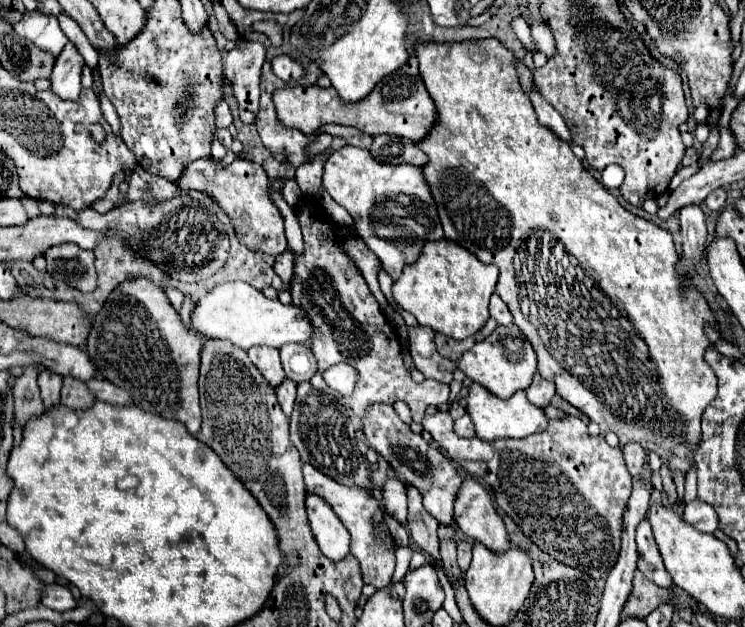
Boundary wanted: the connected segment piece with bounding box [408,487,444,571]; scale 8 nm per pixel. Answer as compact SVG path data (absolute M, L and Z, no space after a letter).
M408 487L408 531L414 543L424 549L430 557L434 557L434 565L444 571L440 559L440 539L438 539L438 521L424 509L422 497L416 487Z

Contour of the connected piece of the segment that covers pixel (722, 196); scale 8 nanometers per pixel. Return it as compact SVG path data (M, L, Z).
M724 189L712 191L712 193L706 197L706 205L708 205L712 211L720 211L720 209L726 205L726 191L724 191Z

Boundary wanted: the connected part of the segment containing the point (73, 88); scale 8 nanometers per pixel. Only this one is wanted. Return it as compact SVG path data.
M66 43L62 53L56 59L54 71L52 71L52 91L68 101L76 101L80 95L80 75L84 69L84 57L78 53L74 43Z

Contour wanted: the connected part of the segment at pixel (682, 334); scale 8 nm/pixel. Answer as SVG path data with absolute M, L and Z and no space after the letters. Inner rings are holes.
M480 39L462 43L422 43L414 47L414 53L418 57L426 89L438 107L438 123L434 125L434 131L416 145L430 157L430 163L424 165L422 173L434 193L438 215L444 227L444 237L474 253L482 263L494 263L500 267L500 279L496 291L508 305L514 323L532 343L538 355L538 373L544 379L556 383L556 393L562 399L566 399L570 405L588 415L590 421L598 423L602 433L608 433L608 429L614 431L620 437L620 445L634 441L640 443L646 453L656 451L662 459L666 459L672 477L676 471L682 471L686 475L692 469L688 453L698 449L702 437L700 417L708 407L708 403L712 403L716 397L716 375L712 373L712 369L708 369L708 363L704 361L704 351L714 343L708 339L704 329L706 325L710 325L718 331L718 323L702 291L696 285L684 285L680 281L680 275L676 271L676 263L680 257L676 253L672 233L626 211L616 201L616 197L610 195L608 189L600 181L596 181L588 169L584 169L582 161L572 153L570 145L562 141L552 129L538 123L534 107L520 85L518 71L514 67L516 57L500 41ZM588 277L594 281L596 287L588 287Z

